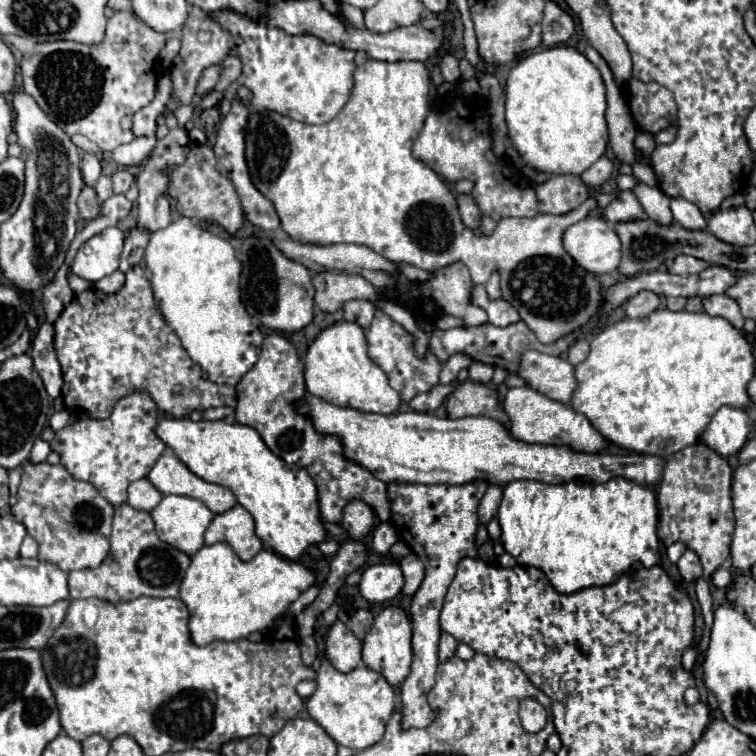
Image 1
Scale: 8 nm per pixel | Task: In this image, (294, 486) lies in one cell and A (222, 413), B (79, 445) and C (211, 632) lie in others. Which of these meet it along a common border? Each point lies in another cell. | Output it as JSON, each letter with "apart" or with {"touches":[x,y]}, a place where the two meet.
{"A":{"touches":[219,419]},"B":{"touches":[157,435]},"C":{"touches":[279,554]}}

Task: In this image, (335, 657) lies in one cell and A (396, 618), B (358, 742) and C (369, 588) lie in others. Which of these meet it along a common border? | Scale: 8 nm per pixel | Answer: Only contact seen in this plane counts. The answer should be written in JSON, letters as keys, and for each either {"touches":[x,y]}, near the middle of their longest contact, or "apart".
{"A":{"touches":[361,653]},"B":{"touches":[326,655]},"C":"apart"}

